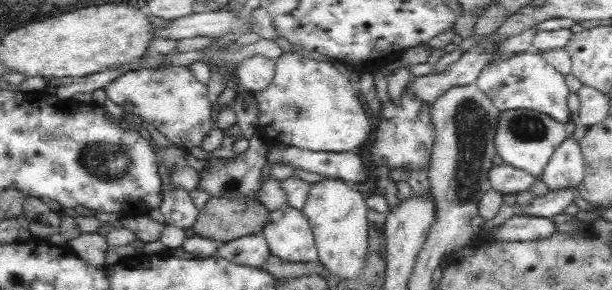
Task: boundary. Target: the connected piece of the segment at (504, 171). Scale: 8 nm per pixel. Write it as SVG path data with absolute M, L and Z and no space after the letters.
M509 163L492 166L490 168L488 178L492 188L502 194L518 195L530 189L540 181L541 178L536 178L523 169L518 169Z

